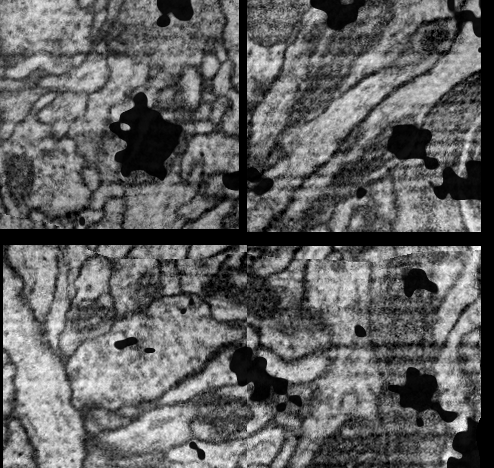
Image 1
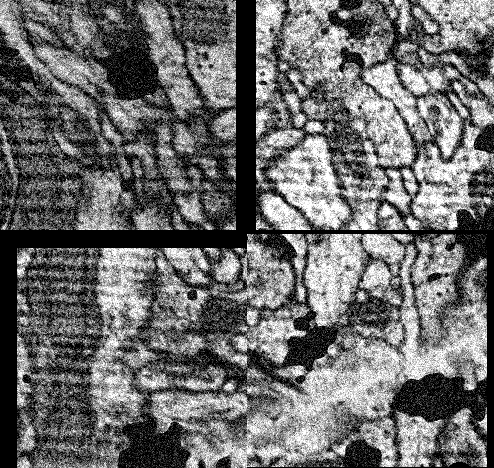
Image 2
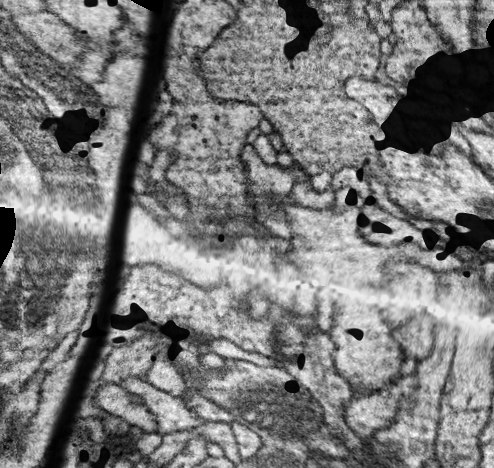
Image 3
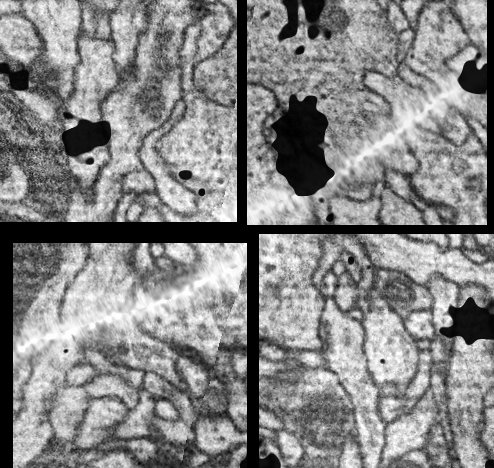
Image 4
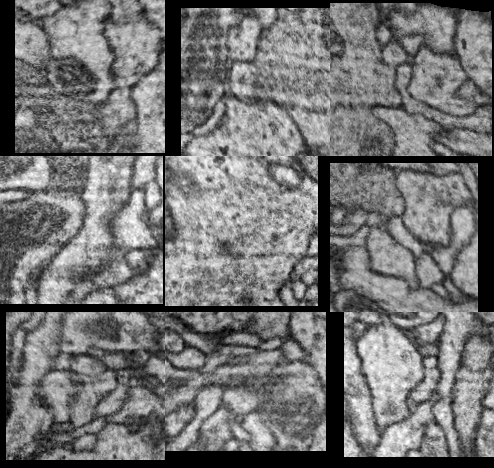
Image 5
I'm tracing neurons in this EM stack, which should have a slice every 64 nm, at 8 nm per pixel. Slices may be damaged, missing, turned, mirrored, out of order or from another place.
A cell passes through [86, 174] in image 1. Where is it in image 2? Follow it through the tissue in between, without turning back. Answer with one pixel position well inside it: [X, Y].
[411, 185]

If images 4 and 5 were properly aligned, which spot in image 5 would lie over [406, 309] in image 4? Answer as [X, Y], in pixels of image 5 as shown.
[411, 323]

